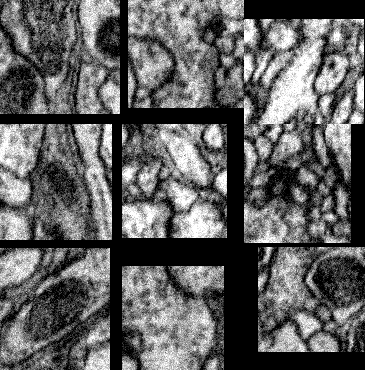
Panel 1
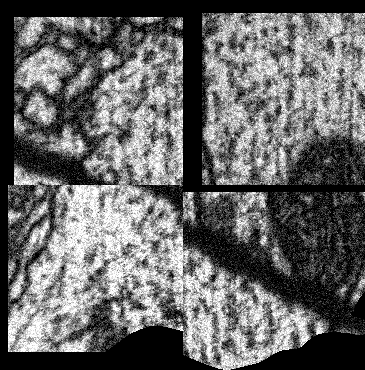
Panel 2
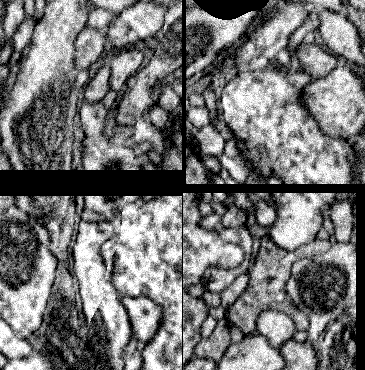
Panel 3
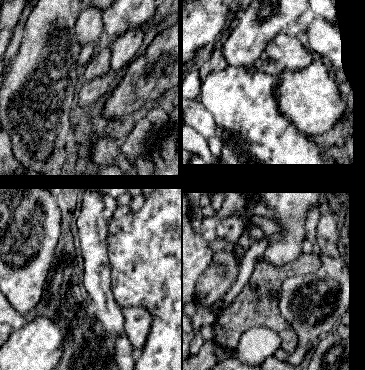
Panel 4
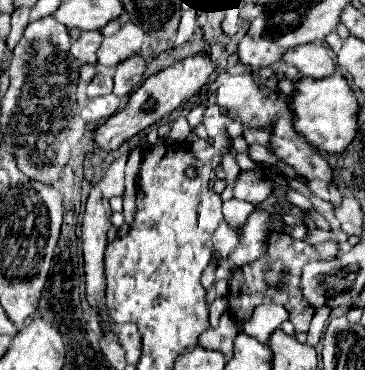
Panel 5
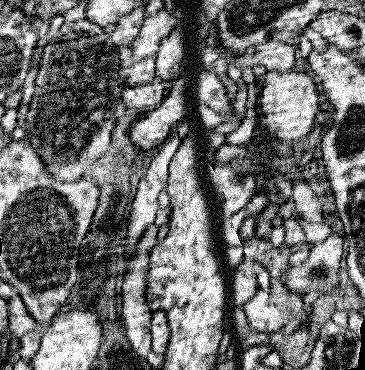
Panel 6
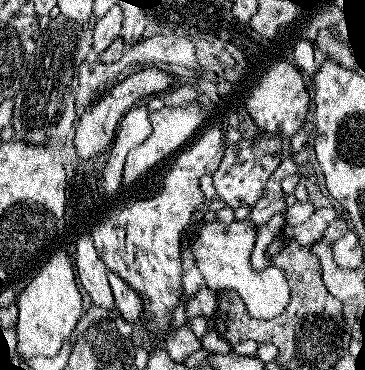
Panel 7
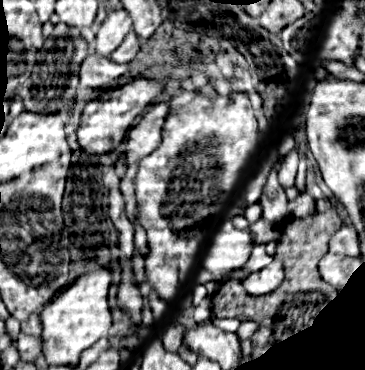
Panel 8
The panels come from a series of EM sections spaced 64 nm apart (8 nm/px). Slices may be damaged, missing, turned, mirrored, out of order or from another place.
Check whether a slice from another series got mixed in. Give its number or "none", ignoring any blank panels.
2

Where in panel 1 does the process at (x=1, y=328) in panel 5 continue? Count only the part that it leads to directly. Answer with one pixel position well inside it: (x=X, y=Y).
(x=13, y=191)

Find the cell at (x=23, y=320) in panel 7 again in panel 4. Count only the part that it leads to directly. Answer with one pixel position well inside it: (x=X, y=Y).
(x=23, y=366)

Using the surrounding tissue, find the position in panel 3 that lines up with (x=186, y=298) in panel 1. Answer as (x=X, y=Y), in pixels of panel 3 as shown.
(x=333, y=137)

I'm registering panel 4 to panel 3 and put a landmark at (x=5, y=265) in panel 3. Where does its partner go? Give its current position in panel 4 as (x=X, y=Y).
(x=7, y=240)

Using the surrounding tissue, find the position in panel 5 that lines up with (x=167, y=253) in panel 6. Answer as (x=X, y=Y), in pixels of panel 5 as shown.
(x=125, y=263)

